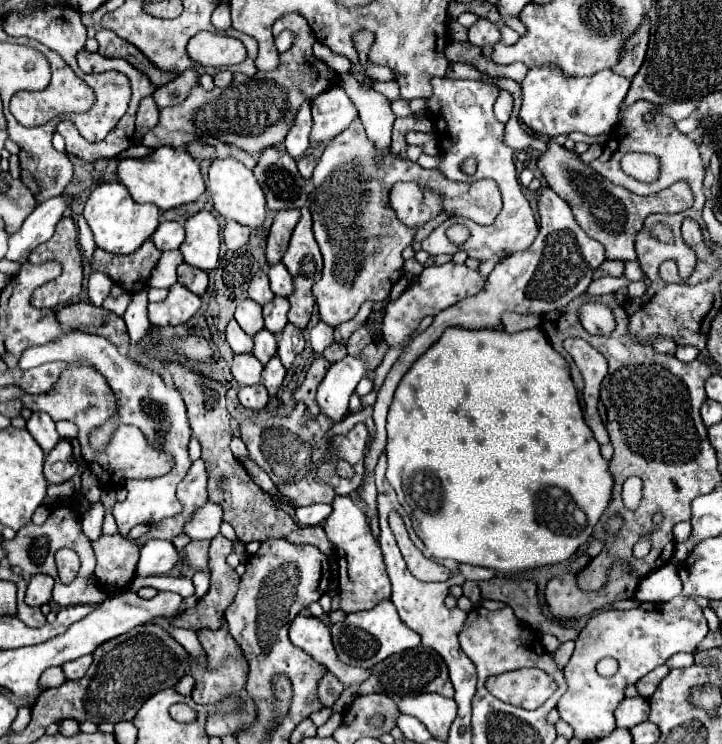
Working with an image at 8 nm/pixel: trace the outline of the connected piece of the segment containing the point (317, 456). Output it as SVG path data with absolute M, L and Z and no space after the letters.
M297 402L291 414L271 416L265 420L243 424L239 428L239 434L249 450L249 458L271 476L277 488L287 490L287 498L291 498L295 506L309 506L309 504L319 504L319 502L331 504L331 500L335 498L335 492L331 486L315 482L315 470L317 470L315 466L329 448L329 442L325 440L325 432L333 424L321 414L313 420L313 424L301 428L299 422L303 418L303 412L305 412L305 404Z

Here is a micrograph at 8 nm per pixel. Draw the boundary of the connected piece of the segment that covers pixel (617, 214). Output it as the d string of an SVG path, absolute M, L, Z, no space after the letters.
M549 142L549 150L539 158L537 166L539 166L541 174L545 176L547 184L551 188L555 188L555 192L563 200L569 202L579 226L591 238L595 238L597 242L601 242L605 246L607 260L621 260L621 262L637 260L635 236L643 228L643 220L655 212L669 212L669 214L683 212L693 202L691 190L685 182L679 182L671 188L665 188L665 190L645 196L645 198L637 196L621 186L613 186L609 180L597 176L587 164L583 164L575 152L565 150L557 142Z

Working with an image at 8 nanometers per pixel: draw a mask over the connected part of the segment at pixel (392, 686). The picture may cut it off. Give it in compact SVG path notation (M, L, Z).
M421 644L421 646L413 648L413 650L405 650L401 654L393 654L387 660L383 660L381 664L373 666L371 676L363 684L355 684L355 688L345 688L331 710L323 710L324 708L322 708L312 713L309 718L317 727L320 727L326 723L326 719L331 714L335 712L344 713L347 710L347 706L351 706L351 700L355 700L355 696L365 696L365 694L375 694L375 692L383 692L383 694L391 696L395 702L399 702L405 696L417 696L417 694L429 694L429 692L441 694L445 698L453 698L453 684L451 684L451 680L447 676L447 666L445 666L443 658L435 650L431 650L431 648Z

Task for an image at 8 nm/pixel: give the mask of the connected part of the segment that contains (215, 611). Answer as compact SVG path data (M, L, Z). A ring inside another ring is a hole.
M217 534L213 540L211 540L211 550L209 550L209 566L211 566L211 588L209 592L193 606L189 608L187 612L179 614L177 618L171 620L171 626L181 626L181 628L189 628L189 630L195 630L195 632L201 632L201 630L219 630L223 624L225 624L225 610L231 606L231 602L235 600L235 592L239 590L239 576L233 568L227 566L227 556L233 552L233 544L223 536L223 534Z

